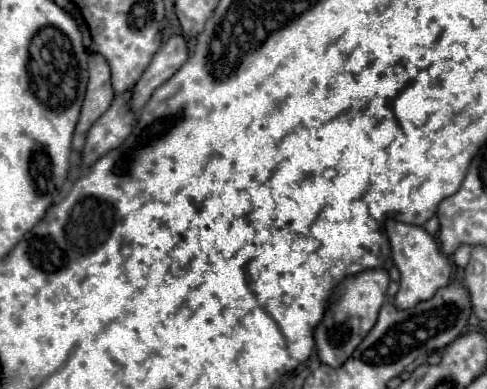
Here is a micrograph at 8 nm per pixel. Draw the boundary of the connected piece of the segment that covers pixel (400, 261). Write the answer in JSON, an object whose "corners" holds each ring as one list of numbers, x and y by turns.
{"corners":[[388,220,386,234,392,246,392,260,400,270,400,290,394,298,396,308,412,308,412,304,420,304,420,300,430,300,438,288,444,288,450,284,452,264,448,258,440,254,438,244,424,228]]}

